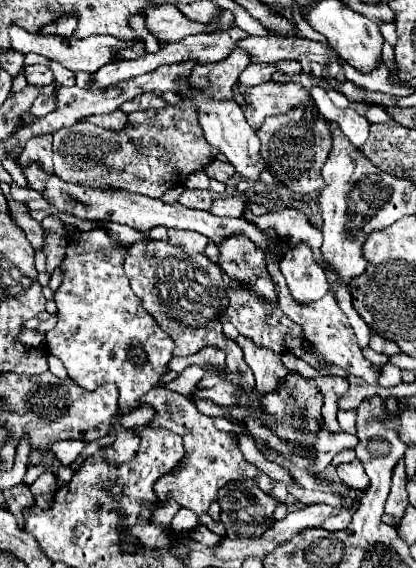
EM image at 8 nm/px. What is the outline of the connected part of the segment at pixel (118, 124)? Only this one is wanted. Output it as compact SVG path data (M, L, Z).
M117 109L117 111L107 113L107 115L91 115L89 121L97 123L99 127L105 127L105 129L121 129L127 123L127 113Z

